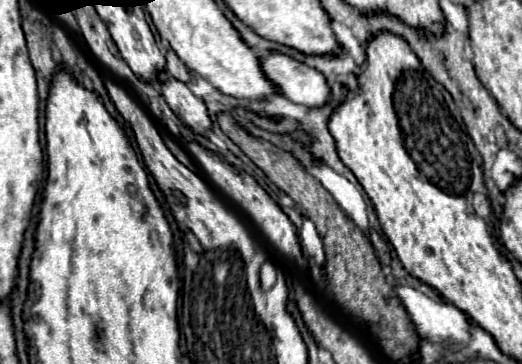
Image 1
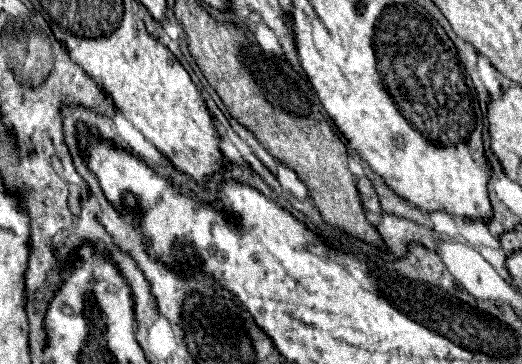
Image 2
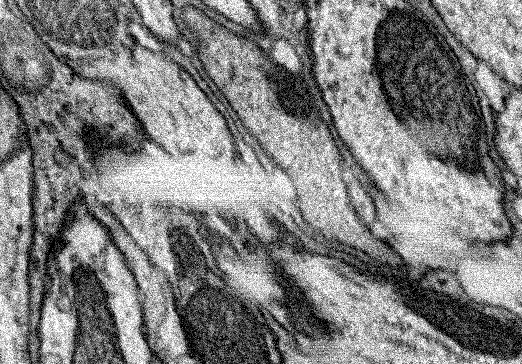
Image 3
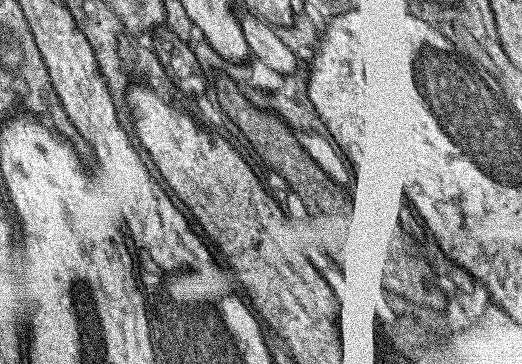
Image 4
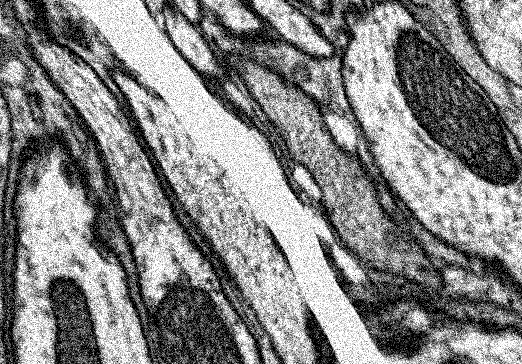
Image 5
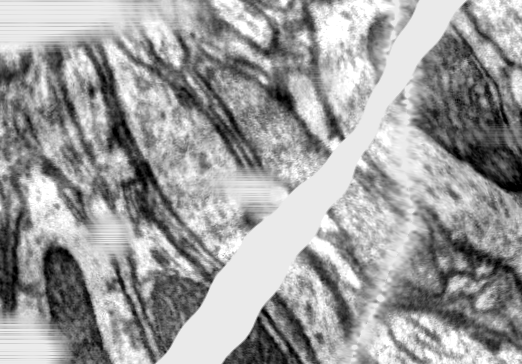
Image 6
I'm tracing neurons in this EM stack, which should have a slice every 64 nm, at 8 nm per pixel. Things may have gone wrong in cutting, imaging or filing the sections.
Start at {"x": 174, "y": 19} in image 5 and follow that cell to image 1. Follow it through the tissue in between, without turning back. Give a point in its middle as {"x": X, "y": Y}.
{"x": 188, "y": 108}

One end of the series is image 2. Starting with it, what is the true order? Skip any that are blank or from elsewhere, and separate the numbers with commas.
2, 3, 6, 5, 4, 1

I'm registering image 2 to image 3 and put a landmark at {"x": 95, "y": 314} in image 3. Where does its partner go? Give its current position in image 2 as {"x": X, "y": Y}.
{"x": 94, "y": 313}

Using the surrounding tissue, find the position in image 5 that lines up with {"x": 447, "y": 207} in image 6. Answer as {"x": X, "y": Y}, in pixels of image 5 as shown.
{"x": 420, "y": 192}

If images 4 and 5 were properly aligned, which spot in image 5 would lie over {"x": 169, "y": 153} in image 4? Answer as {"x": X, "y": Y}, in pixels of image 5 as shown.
{"x": 189, "y": 176}

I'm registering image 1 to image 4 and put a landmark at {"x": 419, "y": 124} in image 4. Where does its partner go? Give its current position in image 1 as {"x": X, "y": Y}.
{"x": 381, "y": 143}

